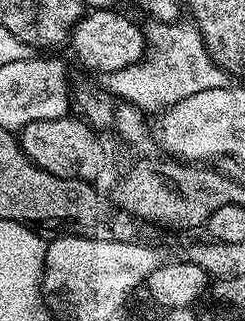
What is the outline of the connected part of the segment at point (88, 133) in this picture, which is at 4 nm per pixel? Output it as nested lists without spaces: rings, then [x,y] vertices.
[[[74,115],[60,119],[40,119],[36,123],[28,123],[28,127],[20,130],[20,144],[24,155],[28,155],[28,159],[36,163],[36,167],[64,179],[88,182],[93,182],[94,177],[100,176],[106,165],[106,149],[98,137],[101,136],[93,126]]]

